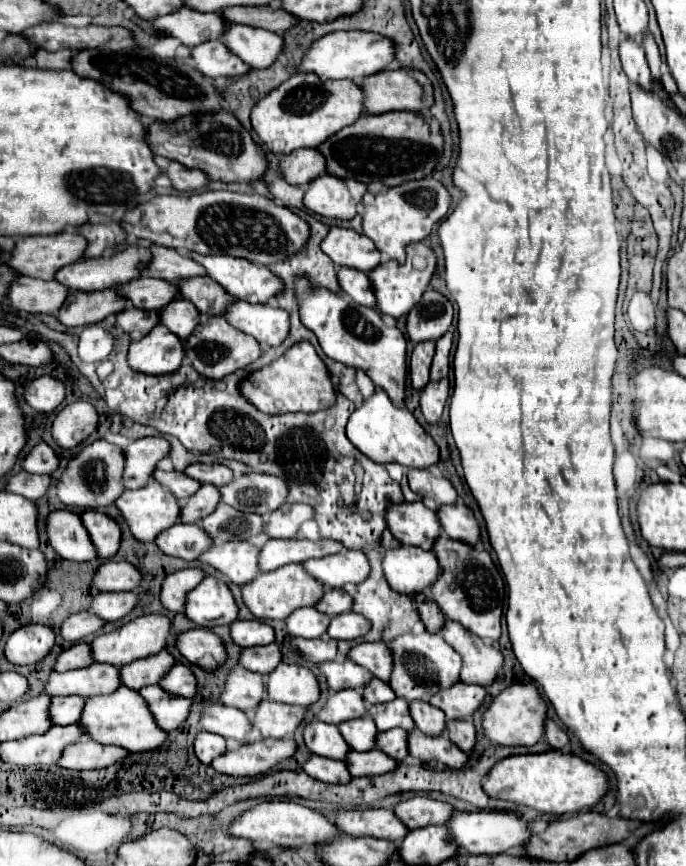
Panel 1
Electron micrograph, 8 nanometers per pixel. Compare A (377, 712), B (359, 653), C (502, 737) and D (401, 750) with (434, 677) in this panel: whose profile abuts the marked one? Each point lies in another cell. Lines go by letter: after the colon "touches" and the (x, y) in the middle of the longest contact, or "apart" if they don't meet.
A: touches (404, 698)
B: touches (393, 661)
C: apart
D: apart

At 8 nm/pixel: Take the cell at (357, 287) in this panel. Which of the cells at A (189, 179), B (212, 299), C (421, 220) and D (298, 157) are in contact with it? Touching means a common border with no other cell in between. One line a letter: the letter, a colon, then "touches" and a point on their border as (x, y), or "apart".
A: apart
B: apart
C: apart
D: apart

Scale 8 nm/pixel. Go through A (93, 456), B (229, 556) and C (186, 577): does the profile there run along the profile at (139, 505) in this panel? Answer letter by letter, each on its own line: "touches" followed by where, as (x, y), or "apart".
A: touches (118, 497)
B: apart
C: apart

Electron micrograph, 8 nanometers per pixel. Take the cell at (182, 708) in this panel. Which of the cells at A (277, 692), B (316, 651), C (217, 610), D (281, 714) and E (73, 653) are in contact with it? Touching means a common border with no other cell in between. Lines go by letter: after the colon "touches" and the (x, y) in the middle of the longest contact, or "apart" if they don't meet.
A: apart
B: apart
C: apart
D: apart
E: apart

